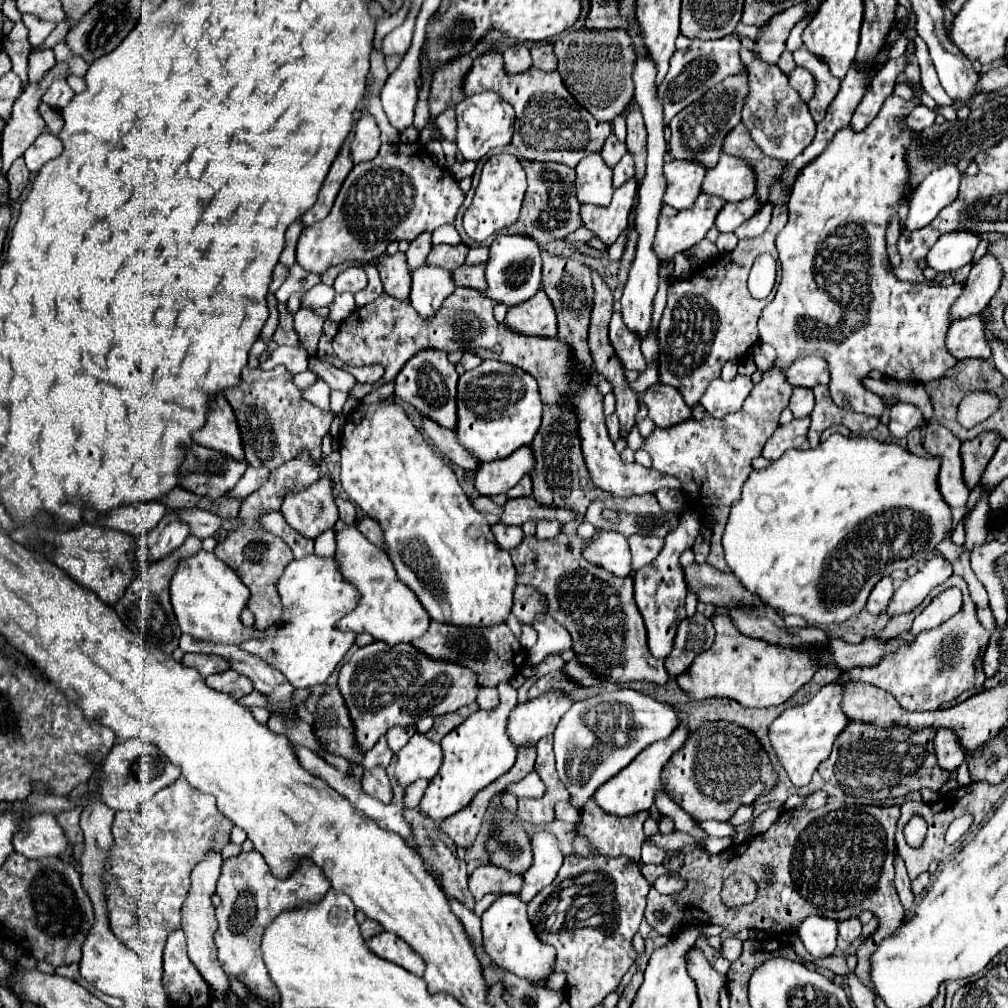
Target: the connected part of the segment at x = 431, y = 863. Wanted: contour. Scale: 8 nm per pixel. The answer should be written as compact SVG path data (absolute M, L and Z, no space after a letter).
M404 809L404 819L408 819L408 823L412 823L412 835L416 839L416 851L420 853L422 861L426 863L426 869L430 871L430 875L436 879L436 883L440 885L440 889L444 891L444 895L450 901L460 901L464 903L468 909L474 909L476 899L472 897L470 889L468 889L468 873L466 873L466 861L458 859L456 855L456 845L452 843L452 839L438 827L436 821L428 819L424 813L420 813L418 809Z

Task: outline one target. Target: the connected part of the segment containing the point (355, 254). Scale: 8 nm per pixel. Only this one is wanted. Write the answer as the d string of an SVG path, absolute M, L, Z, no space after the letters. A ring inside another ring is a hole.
M394 143L394 145L382 145L378 155L368 163L358 163L348 173L334 207L330 215L314 223L312 227L306 227L300 235L300 245L296 247L296 261L310 273L322 273L330 265L338 265L342 261L360 259L370 261L376 259L380 253L386 251L388 241L394 239L416 239L424 231L434 231L436 227L444 223L452 223L456 217L458 207L462 205L464 193L458 187L458 181L452 177L448 169L440 169L430 155L426 153L426 147L422 143Z

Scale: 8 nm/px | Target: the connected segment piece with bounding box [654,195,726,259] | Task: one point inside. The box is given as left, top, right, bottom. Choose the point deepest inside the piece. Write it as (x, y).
(687, 228)

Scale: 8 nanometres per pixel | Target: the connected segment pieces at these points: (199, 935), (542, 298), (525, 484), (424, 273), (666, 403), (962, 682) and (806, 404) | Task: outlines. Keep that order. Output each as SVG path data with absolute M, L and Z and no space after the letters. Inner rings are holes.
M210 849L204 859L198 863L198 867L190 875L190 891L186 895L184 907L182 907L182 931L186 933L188 939L188 955L190 961L196 965L196 969L202 973L202 977L208 981L212 987L216 999L222 999L228 989L228 975L222 971L218 959L216 959L216 945L212 943L212 935L216 933L216 915L214 915L214 905L212 905L212 895L216 893L216 879L222 869L222 855L214 849Z
M540 289L528 303L520 303L508 309L506 325L522 335L542 335L554 337L556 335L556 313L552 301Z
M530 475L522 477L522 481L514 487L514 491L507 491L506 497L509 499L524 497L524 495L532 495L532 481Z
M424 265L412 273L412 307L428 319L440 309L442 301L454 289L456 285L452 283L452 271L436 265Z
M654 383L648 387L642 399L648 407L648 417L656 423L656 427L672 427L692 415L682 395L664 383Z
M958 575L948 577L948 581L944 581L940 587L932 589L932 593L922 603L922 607L916 607L914 611L910 611L906 615L892 617L890 623L886 625L886 629L882 629L878 639L886 641L890 637L896 637L900 633L908 631L914 617L928 605L928 601L948 587L960 587L964 593L964 605L958 615L954 615L952 619L948 619L946 623L942 623L936 629L922 631L914 639L916 643L912 643L912 647L904 647L902 651L896 651L896 655L884 657L876 667L856 667L856 669L848 671L848 679L858 679L864 683L882 687L884 691L894 695L894 699L900 703L900 707L904 707L904 711L930 711L930 709L938 709L942 703L945 704L939 709L946 709L976 694L977 691L973 693L972 689L980 689L986 679L986 675L982 671L982 657L986 651L988 633L976 619L976 605L970 599L966 581L962 577L958 577ZM956 697L957 701L955 701Z
M796 387L792 397L790 397L790 405L788 405L794 413L794 417L806 417L812 413L812 407L814 407L814 395L812 395L812 389L808 387Z

